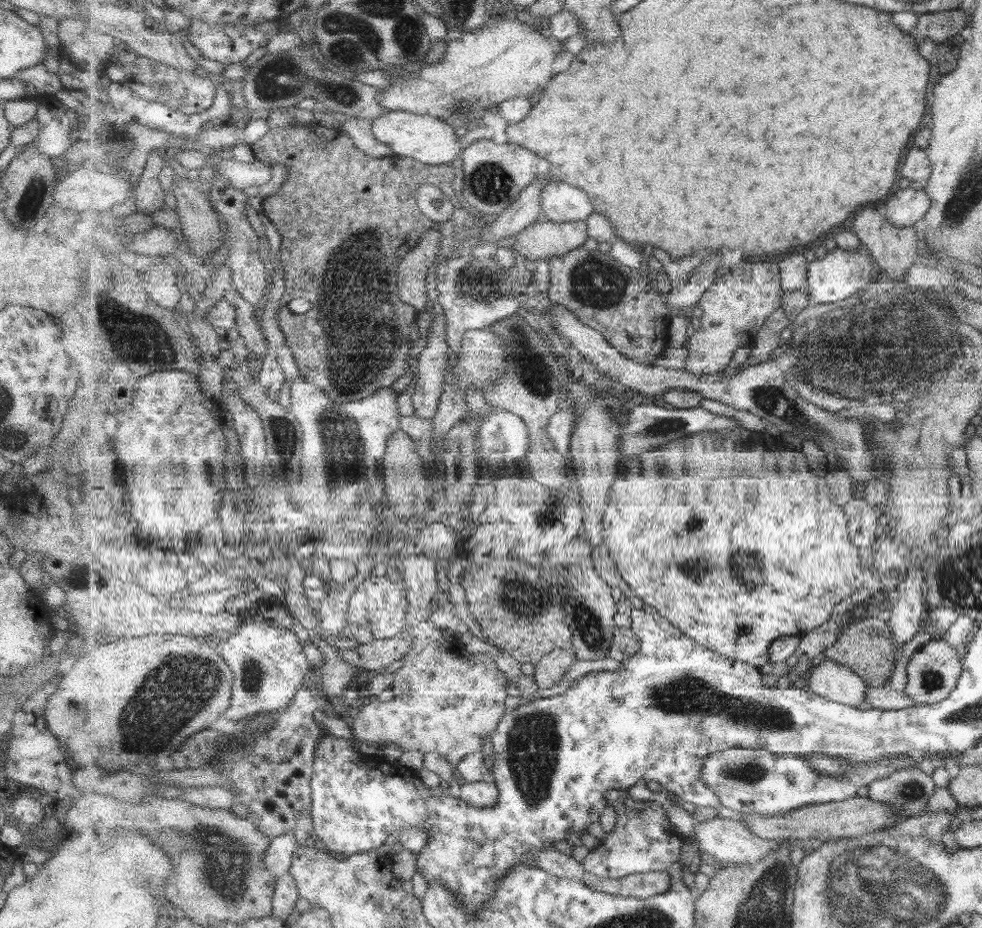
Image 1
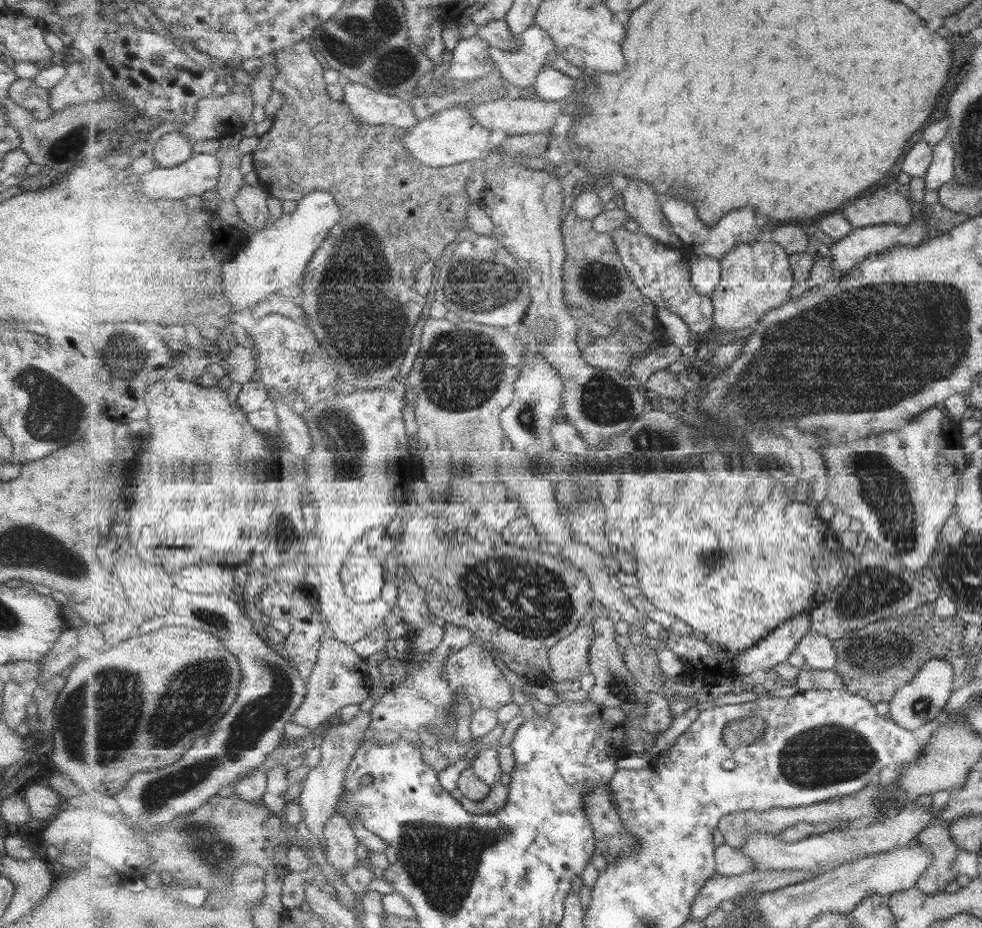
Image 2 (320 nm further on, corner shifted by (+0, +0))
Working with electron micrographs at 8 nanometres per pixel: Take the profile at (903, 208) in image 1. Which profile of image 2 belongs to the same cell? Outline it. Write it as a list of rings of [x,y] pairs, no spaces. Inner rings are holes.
[[[947,137],[931,147],[932,159],[923,180],[925,189],[936,191],[943,183],[949,183],[954,178],[952,167],[954,152]]]

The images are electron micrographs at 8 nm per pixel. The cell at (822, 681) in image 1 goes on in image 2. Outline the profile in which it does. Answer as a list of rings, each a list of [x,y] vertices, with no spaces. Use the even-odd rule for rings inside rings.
[[[810,632],[801,639],[796,651],[806,658],[807,667],[815,670],[831,670],[837,664],[838,654],[828,636]]]

